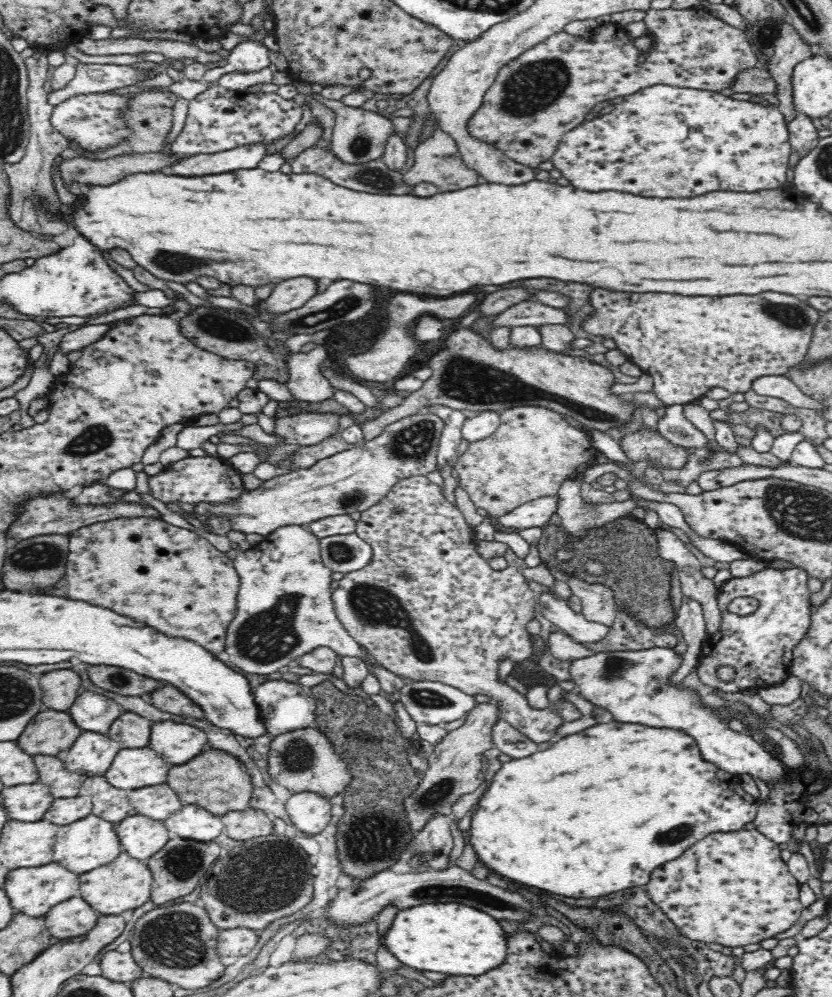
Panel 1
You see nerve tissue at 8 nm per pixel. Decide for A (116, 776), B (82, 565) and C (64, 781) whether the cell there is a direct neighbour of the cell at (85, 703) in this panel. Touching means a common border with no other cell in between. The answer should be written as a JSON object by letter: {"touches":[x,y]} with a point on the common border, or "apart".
{"A":"apart","B":"apart","C":"apart"}

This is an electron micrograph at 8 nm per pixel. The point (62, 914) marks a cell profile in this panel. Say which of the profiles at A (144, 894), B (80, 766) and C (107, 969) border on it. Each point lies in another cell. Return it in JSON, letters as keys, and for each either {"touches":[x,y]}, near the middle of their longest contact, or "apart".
{"A":{"touches":[89,905]},"B":"apart","C":"apart"}

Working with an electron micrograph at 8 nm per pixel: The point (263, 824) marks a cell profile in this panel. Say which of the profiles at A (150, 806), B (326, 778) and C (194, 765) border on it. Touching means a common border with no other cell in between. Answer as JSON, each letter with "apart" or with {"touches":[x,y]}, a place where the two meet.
{"A":"apart","B":"apart","C":{"touches":[234,810]}}

